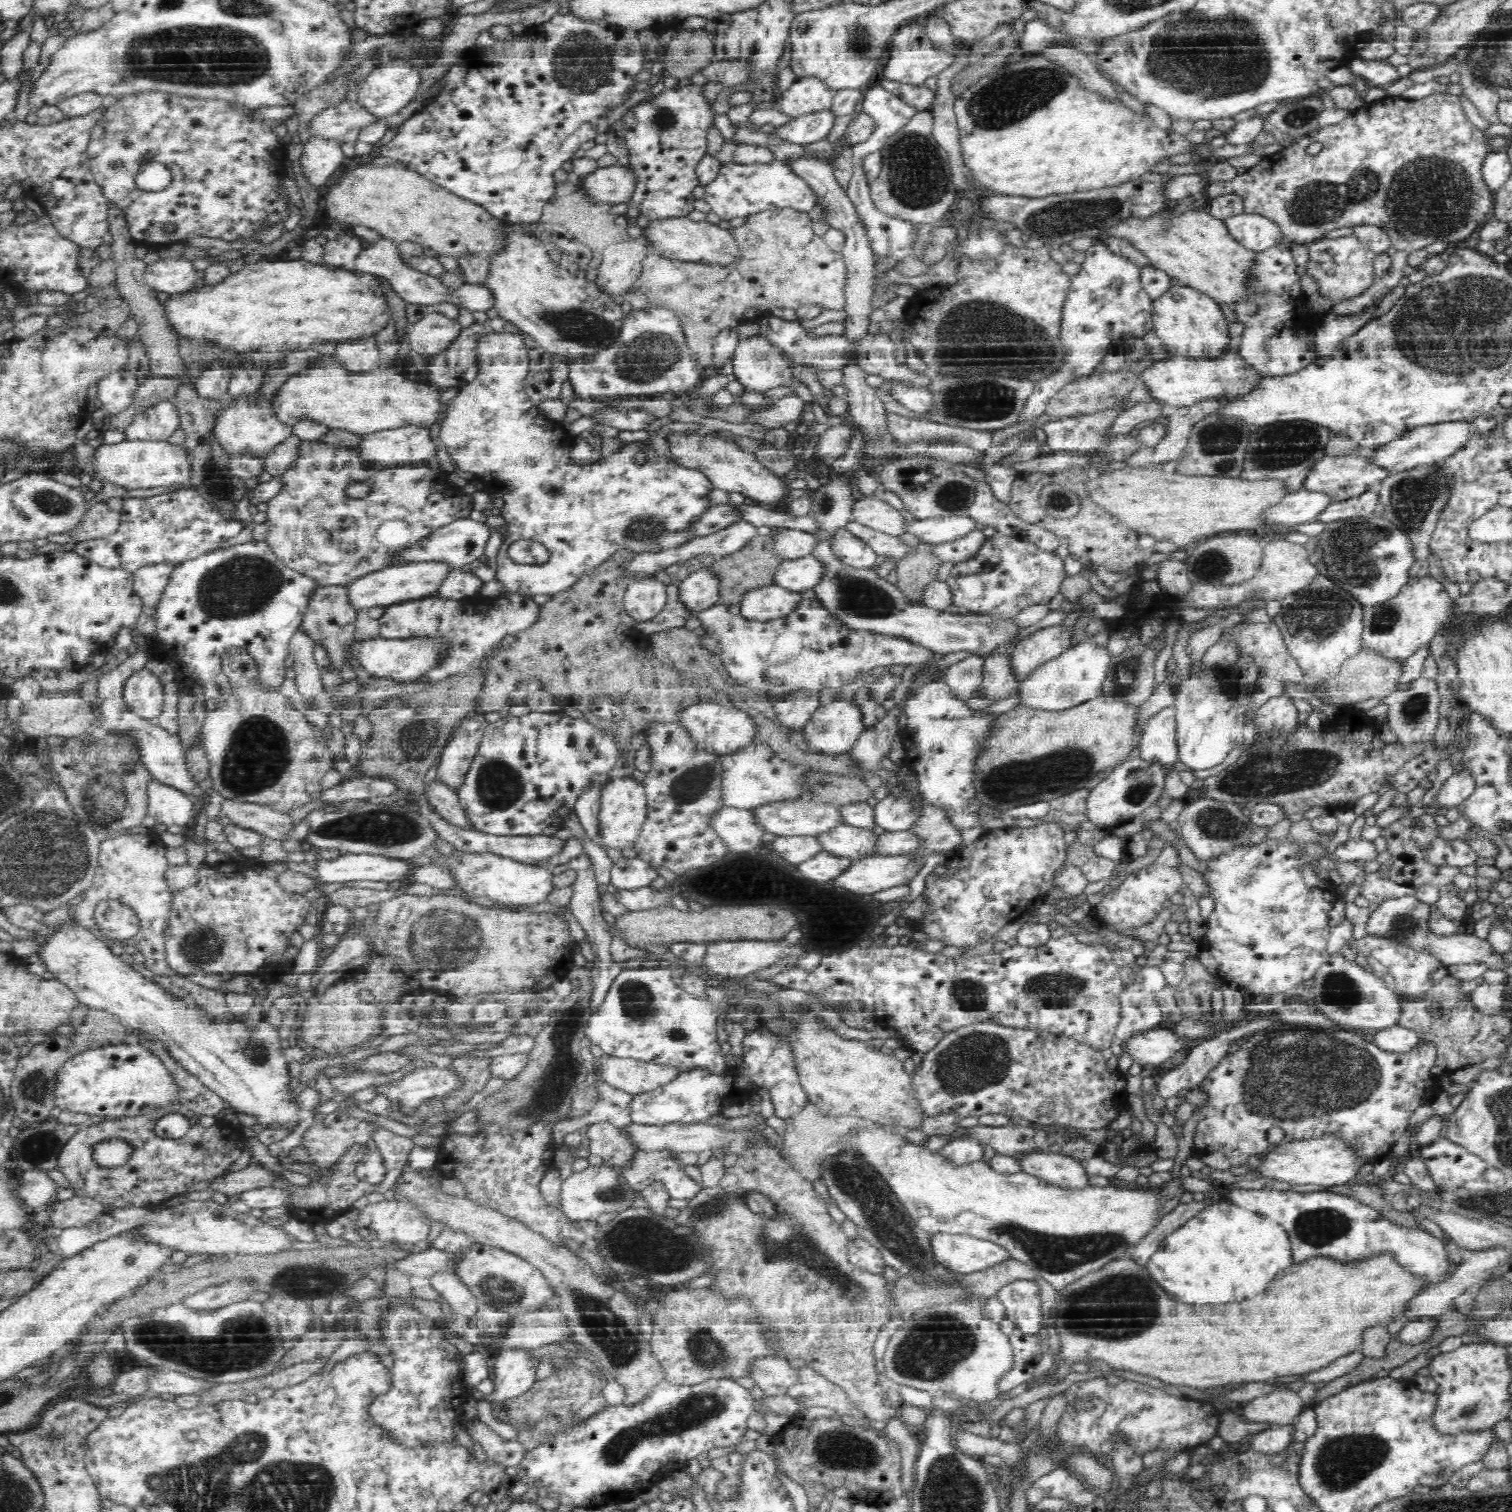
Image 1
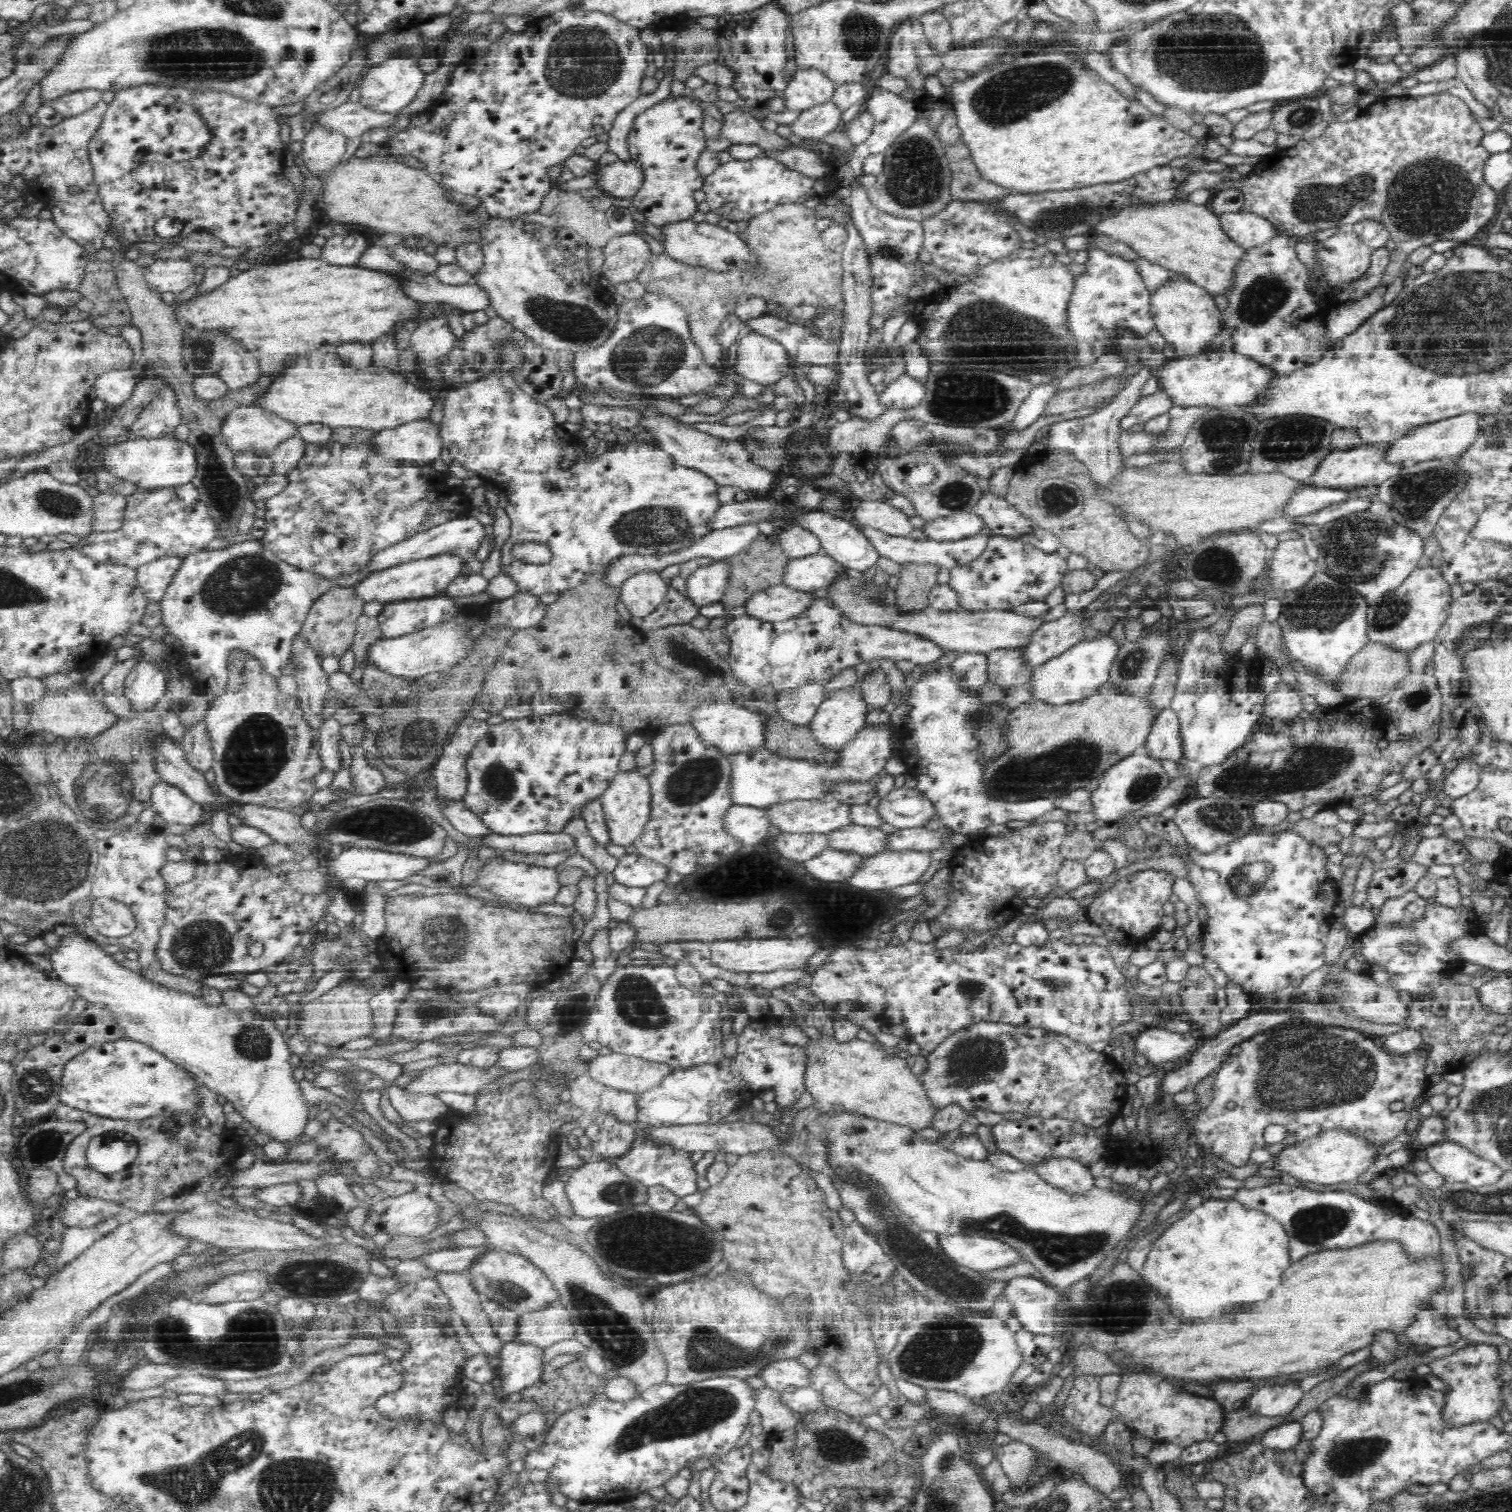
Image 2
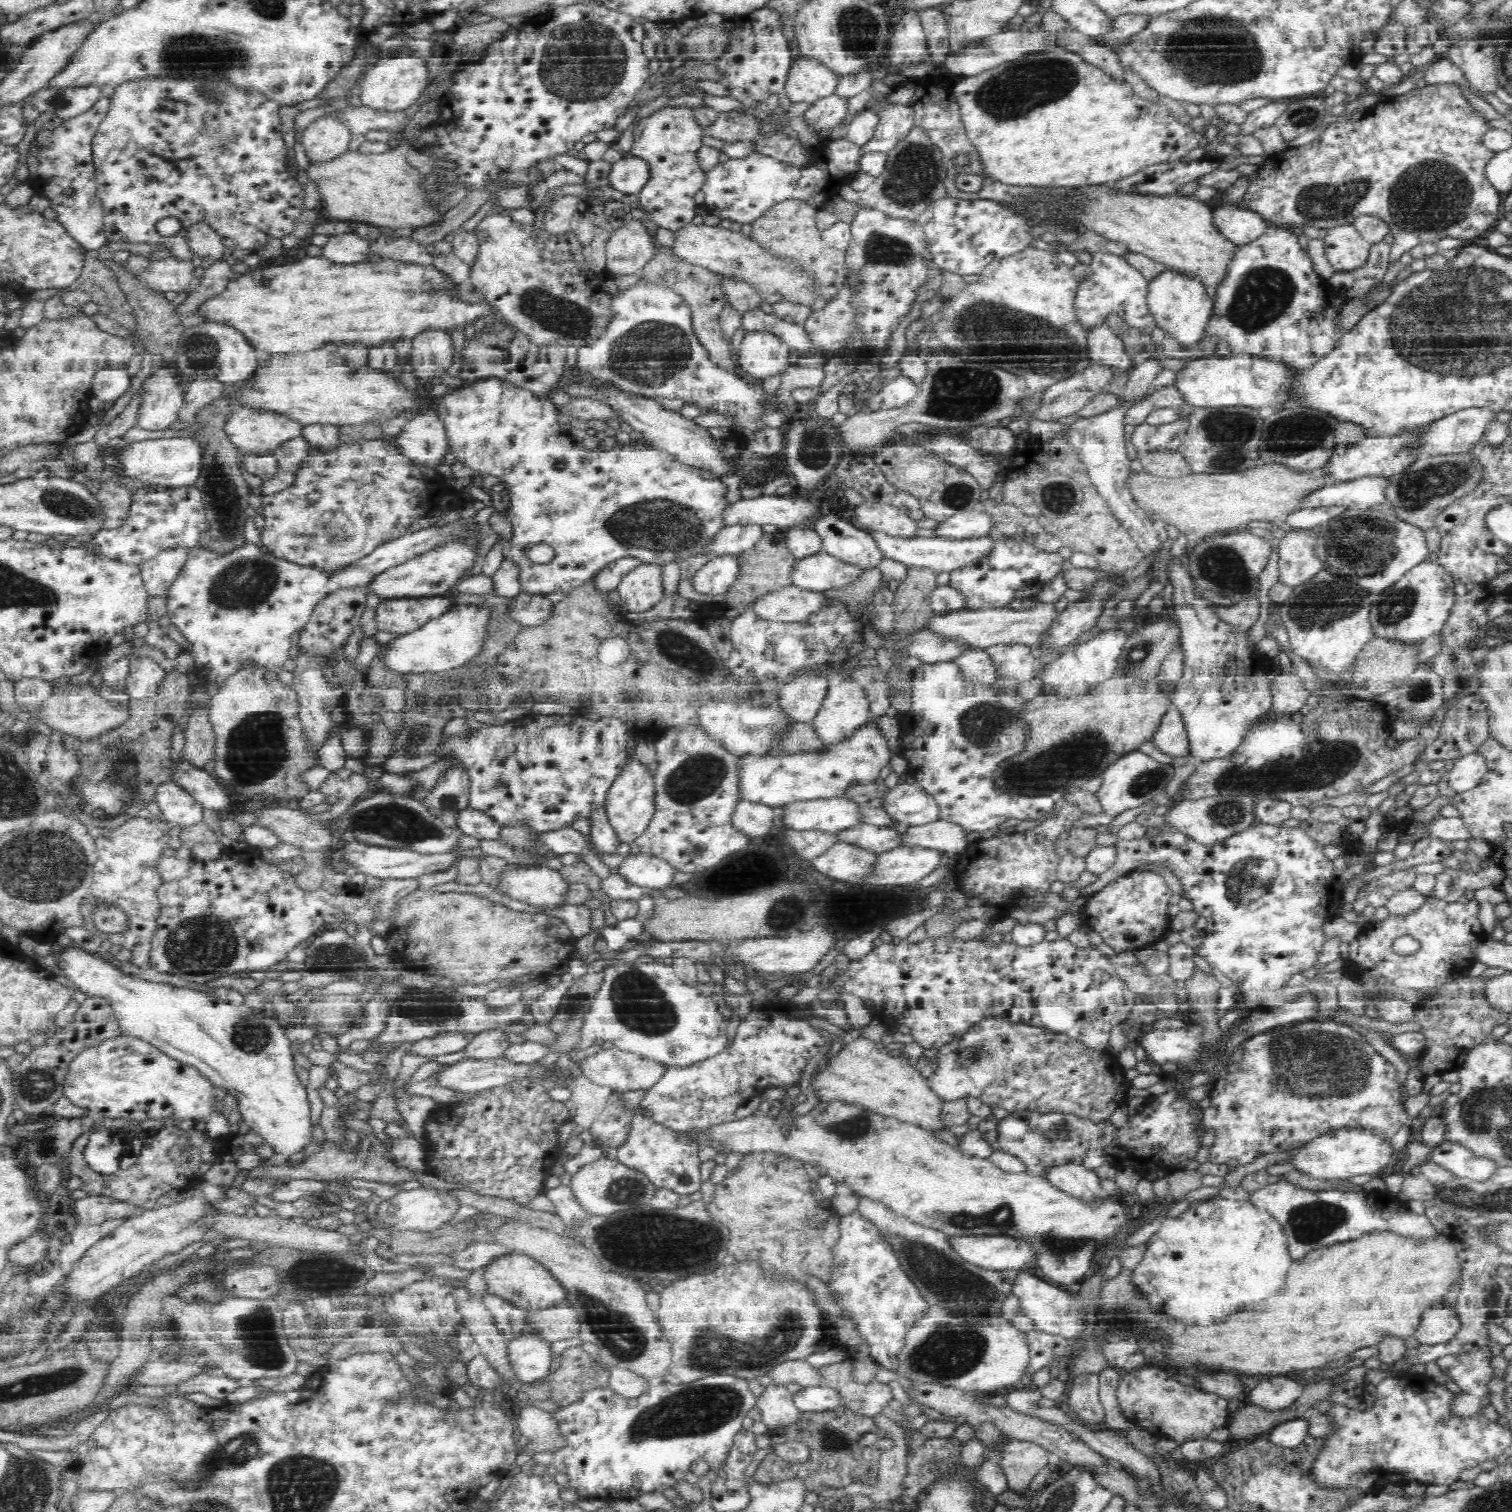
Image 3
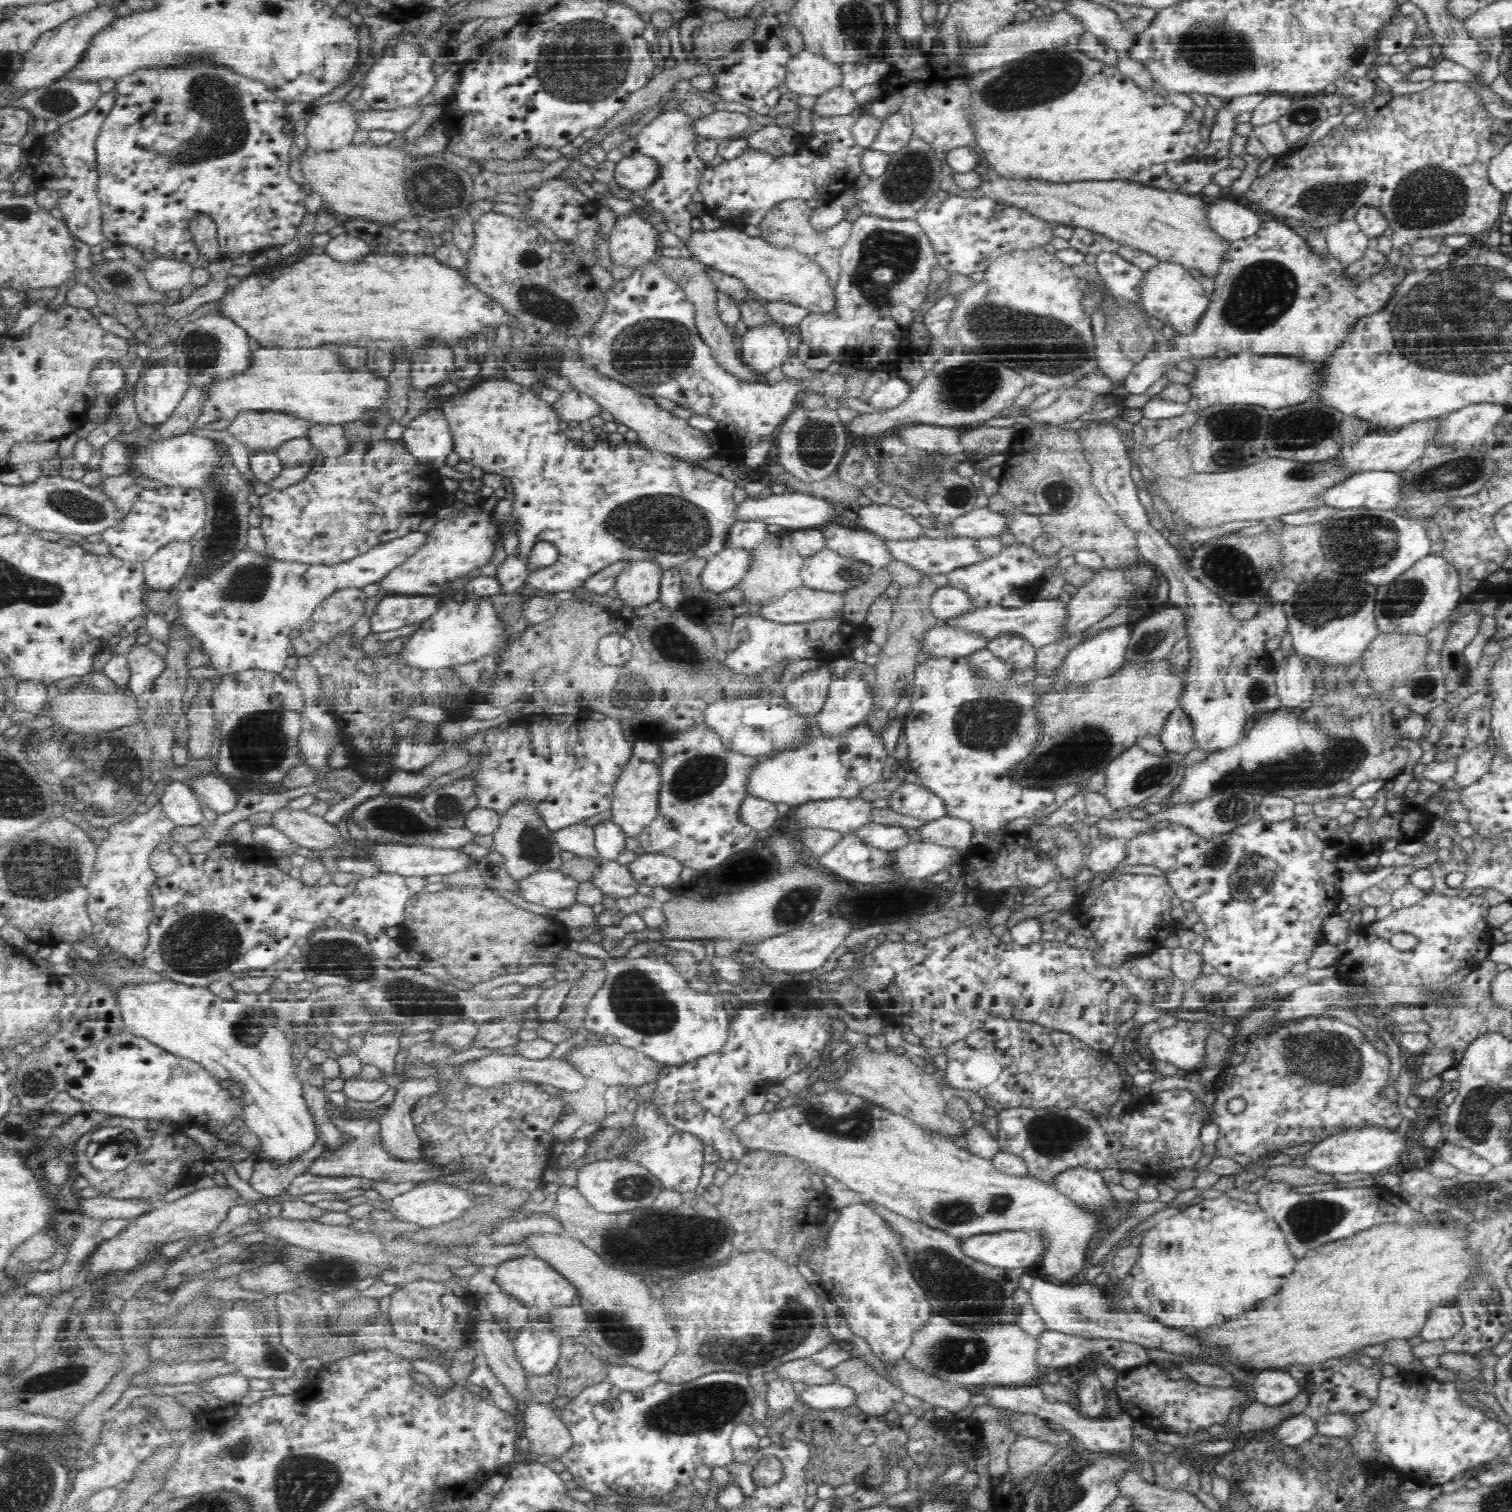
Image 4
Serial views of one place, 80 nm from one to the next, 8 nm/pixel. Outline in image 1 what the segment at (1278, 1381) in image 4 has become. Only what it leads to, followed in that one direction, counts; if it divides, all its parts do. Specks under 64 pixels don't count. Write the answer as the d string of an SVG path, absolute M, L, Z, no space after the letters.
M1273 1387L1270 1392L1252 1398L1243 1408L1243 1415L1248 1420L1255 1420L1256 1422L1258 1420L1267 1420L1268 1422L1275 1422L1276 1425L1290 1424L1294 1416L1300 1412L1304 1402L1305 1400L1300 1396L1299 1392L1289 1388Z

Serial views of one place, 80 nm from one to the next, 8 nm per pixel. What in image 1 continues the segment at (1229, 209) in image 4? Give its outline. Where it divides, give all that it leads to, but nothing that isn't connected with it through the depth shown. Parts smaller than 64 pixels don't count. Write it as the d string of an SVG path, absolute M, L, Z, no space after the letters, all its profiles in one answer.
M1241 212L1224 218L1224 226L1243 248L1254 253L1278 244L1283 239L1280 227L1258 213Z

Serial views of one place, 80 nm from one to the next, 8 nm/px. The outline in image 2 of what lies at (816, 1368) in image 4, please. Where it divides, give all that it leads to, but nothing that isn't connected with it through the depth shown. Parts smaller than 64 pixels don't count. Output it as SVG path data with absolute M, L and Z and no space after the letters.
M796 1359L780 1360L776 1364L768 1365L759 1376L765 1381L766 1386L774 1390L783 1390L789 1385L795 1387L811 1385L811 1370Z

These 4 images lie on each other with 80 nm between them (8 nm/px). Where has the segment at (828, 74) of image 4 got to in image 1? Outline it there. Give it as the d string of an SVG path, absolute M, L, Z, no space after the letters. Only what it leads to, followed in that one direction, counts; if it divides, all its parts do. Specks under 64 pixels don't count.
M796 76L778 101L780 111L792 118L822 108L831 108L836 89L825 84L819 76Z

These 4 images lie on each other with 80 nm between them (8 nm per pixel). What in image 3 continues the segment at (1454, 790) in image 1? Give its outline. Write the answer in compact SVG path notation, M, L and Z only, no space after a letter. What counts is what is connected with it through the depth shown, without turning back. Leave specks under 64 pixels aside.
M1480 750L1454 760L1454 768L1447 778L1456 793L1476 787L1488 773L1488 760Z

